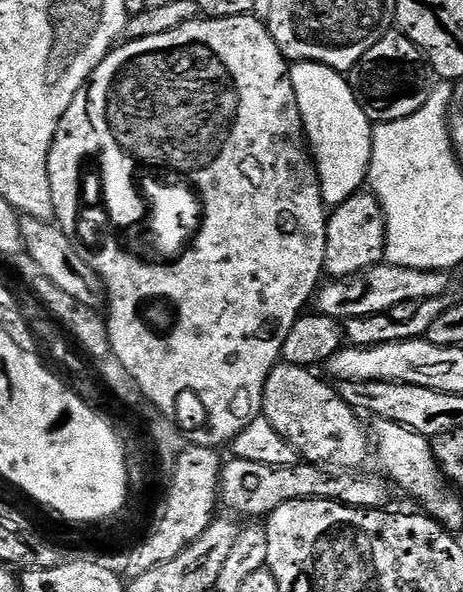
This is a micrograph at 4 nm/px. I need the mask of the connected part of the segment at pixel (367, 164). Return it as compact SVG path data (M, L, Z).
M296 61L290 66L291 82L297 99L299 114L303 120L305 140L310 148L311 156L315 163L315 169L319 173L319 186L323 203L328 207L334 207L345 203L354 193L364 188L371 168L371 134L373 122L365 115L361 103L355 98L355 90L352 82L347 81L342 72L331 69L316 61Z

